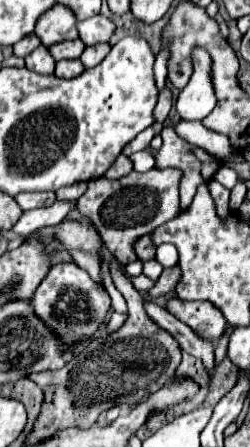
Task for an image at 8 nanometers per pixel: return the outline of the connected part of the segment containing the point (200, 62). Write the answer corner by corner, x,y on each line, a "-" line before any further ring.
197,46
191,52
193,74
187,86
179,92
175,108
183,120
203,120
215,108
215,88
211,78
211,56
205,48

